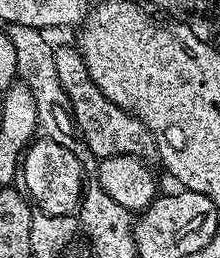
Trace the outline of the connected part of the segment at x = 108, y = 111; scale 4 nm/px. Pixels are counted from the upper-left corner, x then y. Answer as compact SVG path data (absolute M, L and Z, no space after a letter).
M73 44L54 45L54 58L56 59L56 76L60 79L60 87L64 87L64 95L68 95L70 114L74 116L74 124L86 146L90 148L95 158L115 157L116 155L132 155L150 159L155 156L154 137L144 127L140 119L136 119L128 111L116 107L92 83L86 74L84 59Z

